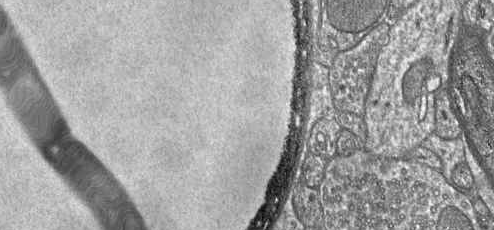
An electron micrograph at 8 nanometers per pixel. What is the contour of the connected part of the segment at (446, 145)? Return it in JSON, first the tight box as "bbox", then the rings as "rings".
{"bbox":[421,132,477,200],"rings":[[[435,132],[430,134],[422,143],[421,146],[434,152],[442,162],[441,173],[447,182],[457,188],[460,192],[466,194],[471,200],[477,197],[476,188],[466,189],[457,186],[452,180],[452,174],[455,167],[465,162],[464,145],[462,138],[443,139]]]}

